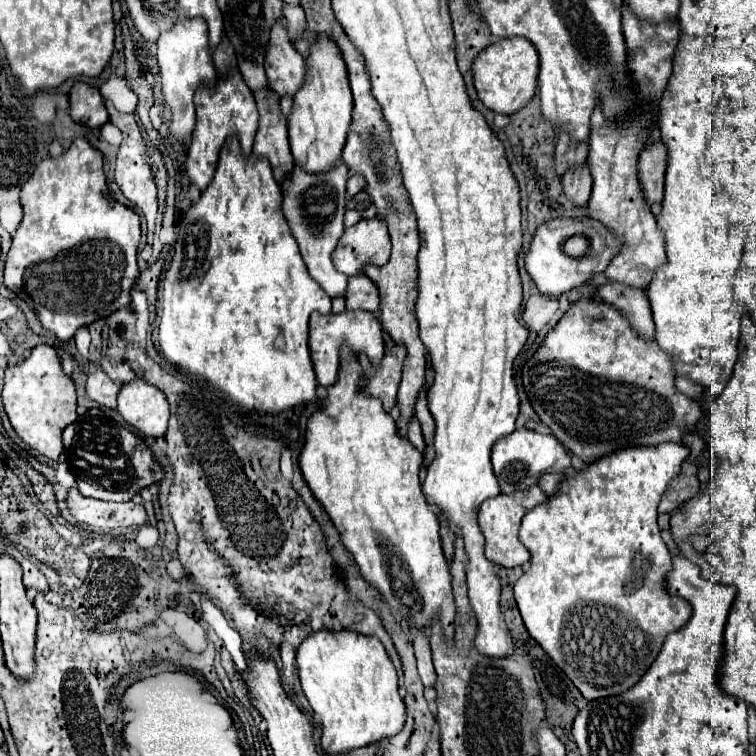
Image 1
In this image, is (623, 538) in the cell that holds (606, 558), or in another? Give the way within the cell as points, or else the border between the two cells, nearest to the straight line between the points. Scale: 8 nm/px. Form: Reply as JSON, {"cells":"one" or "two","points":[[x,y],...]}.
{"cells":"one","points":[[609,544]]}

